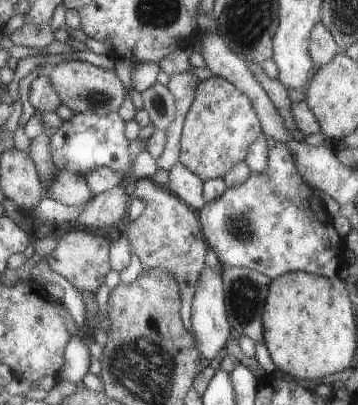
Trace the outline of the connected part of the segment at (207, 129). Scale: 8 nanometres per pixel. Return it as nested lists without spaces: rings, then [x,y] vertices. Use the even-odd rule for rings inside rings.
[[[213,75],[197,85],[195,101],[192,102],[183,127],[180,163],[197,173],[204,181],[223,178],[233,167],[247,163],[252,144],[264,133],[263,123],[252,100],[236,84],[226,78]]]

